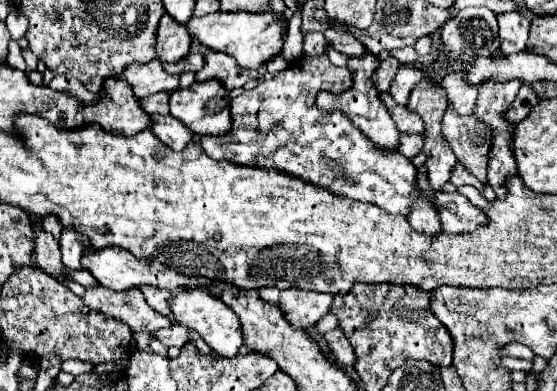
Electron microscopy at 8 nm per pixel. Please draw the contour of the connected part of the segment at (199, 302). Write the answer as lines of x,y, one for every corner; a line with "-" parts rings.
192,289
190,293
182,291
174,297
170,297
168,305
170,305
176,321
190,327
190,329
194,329
218,355
234,357
238,353
238,349
242,347
240,321
236,317
236,313
230,311
230,307
222,303
222,299
218,299
218,297
214,297
206,291
200,291
200,289

